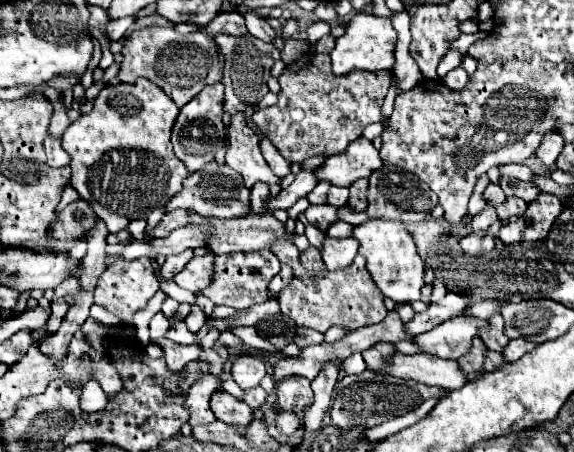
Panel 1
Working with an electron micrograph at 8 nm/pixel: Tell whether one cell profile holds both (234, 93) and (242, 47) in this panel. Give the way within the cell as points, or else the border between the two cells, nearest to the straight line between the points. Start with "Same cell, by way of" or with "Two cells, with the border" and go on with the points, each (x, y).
Same cell, by way of (245, 72)

